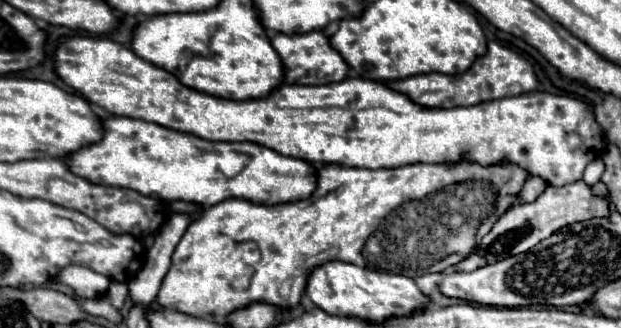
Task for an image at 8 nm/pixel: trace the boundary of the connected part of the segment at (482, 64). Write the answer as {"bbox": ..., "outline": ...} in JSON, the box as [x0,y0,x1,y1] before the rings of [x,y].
{"bbox":[385,41,539,109],"outline":[[[497,41],[487,43],[487,53],[477,57],[469,71],[461,75],[443,75],[443,73],[427,73],[413,75],[399,81],[385,81],[385,85],[397,93],[407,95],[413,103],[425,109],[455,109],[455,107],[473,107],[479,103],[517,97],[523,93],[531,93],[539,89],[533,67],[513,49],[499,45]]]}

